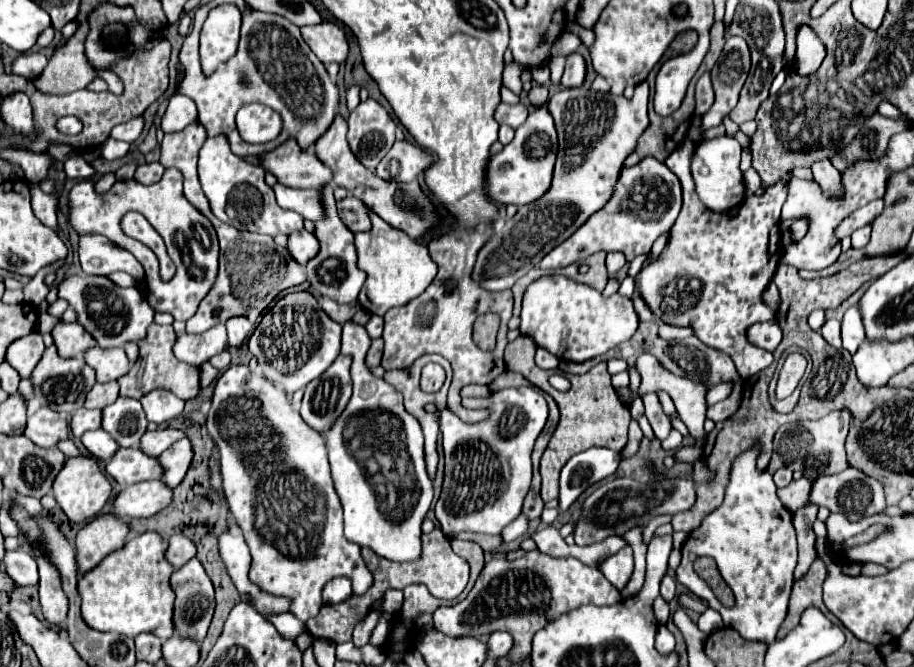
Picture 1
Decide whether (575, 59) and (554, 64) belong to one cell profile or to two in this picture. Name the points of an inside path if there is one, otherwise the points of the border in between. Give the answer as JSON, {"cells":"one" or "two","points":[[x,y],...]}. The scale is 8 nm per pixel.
{"cells":"two","points":[[559,87],[561,84],[561,79],[563,77],[563,73],[565,72],[567,58]]}

